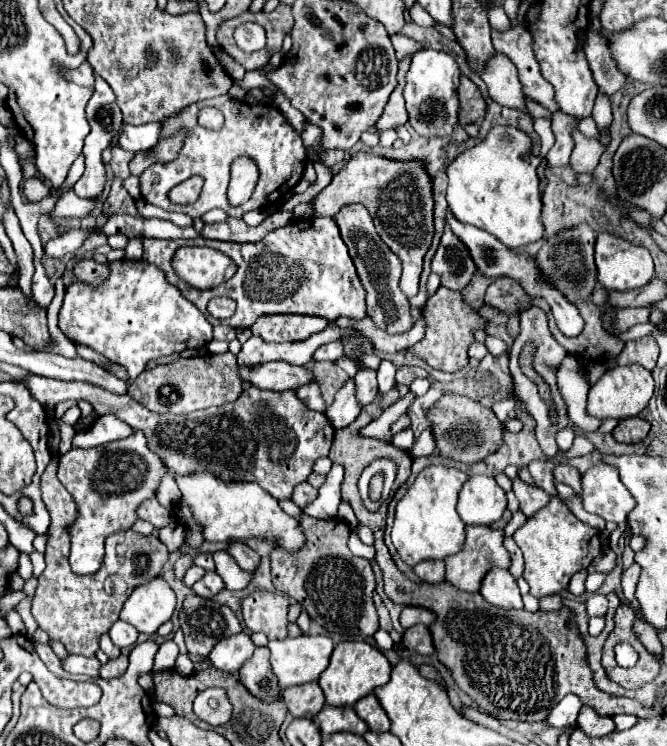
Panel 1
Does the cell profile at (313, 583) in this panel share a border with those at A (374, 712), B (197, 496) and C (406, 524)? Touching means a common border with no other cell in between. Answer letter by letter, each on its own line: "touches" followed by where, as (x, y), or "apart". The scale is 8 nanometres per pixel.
A: apart
B: touches (300, 547)
C: apart

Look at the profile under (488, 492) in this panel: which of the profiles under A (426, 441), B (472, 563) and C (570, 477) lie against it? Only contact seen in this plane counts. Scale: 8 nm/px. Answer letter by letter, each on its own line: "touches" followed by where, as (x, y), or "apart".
A: apart
B: touches (478, 524)
C: apart

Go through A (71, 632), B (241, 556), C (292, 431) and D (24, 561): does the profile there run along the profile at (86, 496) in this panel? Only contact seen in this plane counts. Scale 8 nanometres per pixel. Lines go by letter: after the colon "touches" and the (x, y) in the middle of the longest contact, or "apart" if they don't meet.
A: touches (75, 521)
B: apart
C: touches (153, 451)
D: apart

